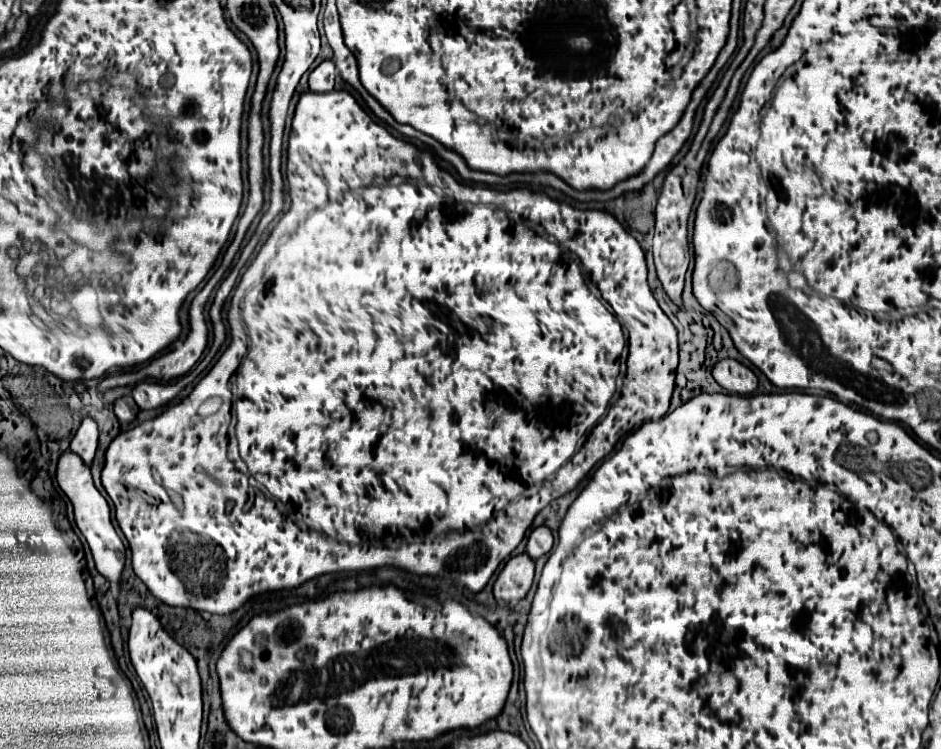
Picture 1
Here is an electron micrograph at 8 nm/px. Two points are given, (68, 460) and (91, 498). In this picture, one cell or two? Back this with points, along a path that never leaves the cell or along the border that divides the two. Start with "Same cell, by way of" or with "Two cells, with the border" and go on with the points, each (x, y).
Same cell, by way of (90, 498)

